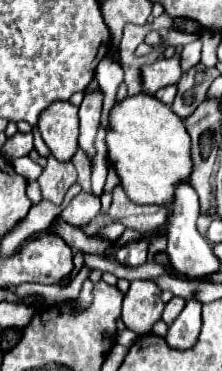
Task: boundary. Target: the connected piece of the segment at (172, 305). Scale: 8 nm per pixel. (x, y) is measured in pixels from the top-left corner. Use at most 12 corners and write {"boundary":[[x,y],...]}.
{"boundary":[[173,296],[165,304],[163,316],[165,324],[181,314],[185,300]]}

